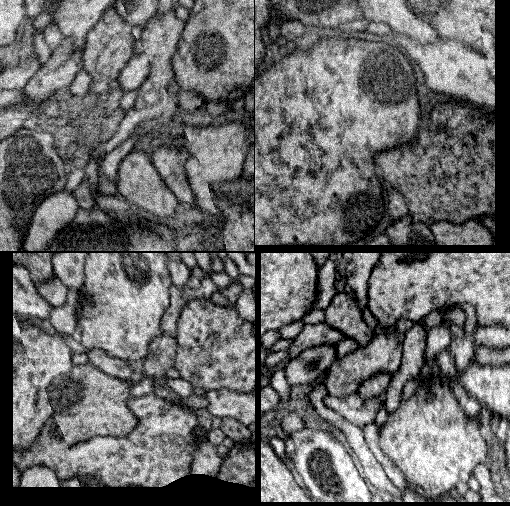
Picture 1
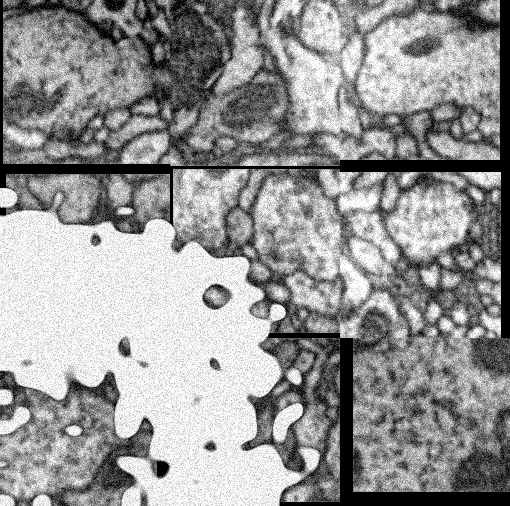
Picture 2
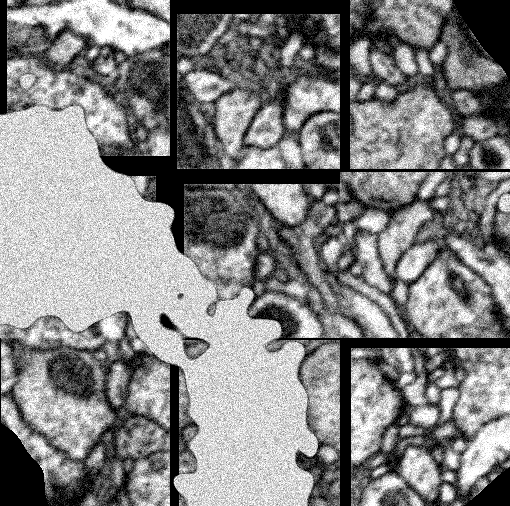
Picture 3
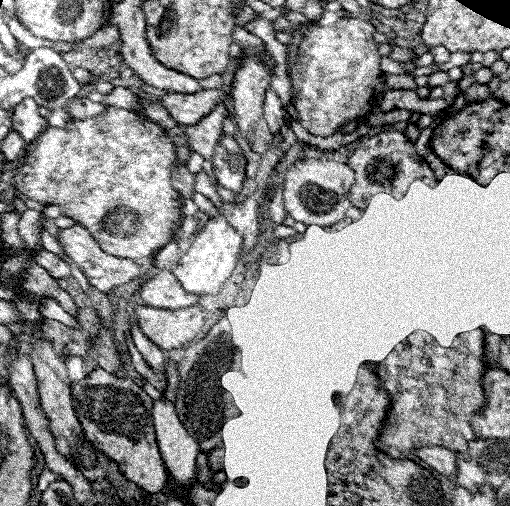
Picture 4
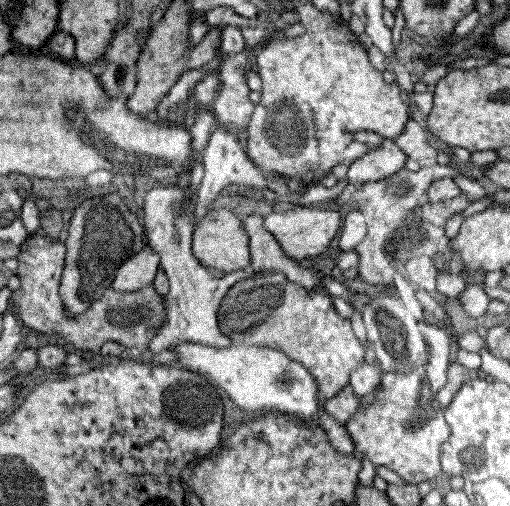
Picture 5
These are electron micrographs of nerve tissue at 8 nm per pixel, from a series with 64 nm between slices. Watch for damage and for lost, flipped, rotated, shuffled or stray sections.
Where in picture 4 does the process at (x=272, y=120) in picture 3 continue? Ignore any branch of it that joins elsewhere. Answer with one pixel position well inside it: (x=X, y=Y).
(x=165, y=291)

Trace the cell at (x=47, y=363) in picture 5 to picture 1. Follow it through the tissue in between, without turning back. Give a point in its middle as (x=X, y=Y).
(x=23, y=169)

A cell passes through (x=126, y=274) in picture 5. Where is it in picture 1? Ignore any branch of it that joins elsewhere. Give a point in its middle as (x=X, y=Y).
(x=58, y=210)

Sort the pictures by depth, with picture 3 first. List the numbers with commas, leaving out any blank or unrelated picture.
3, 4, 1, 2, 5

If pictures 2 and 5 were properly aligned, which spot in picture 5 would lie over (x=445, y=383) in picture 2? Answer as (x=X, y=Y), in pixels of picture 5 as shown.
(x=135, y=425)

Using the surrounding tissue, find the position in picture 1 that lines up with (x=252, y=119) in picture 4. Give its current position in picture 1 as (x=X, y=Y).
(x=354, y=371)

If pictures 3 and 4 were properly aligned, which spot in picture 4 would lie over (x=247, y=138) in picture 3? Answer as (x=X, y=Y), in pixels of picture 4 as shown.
(x=176, y=306)

